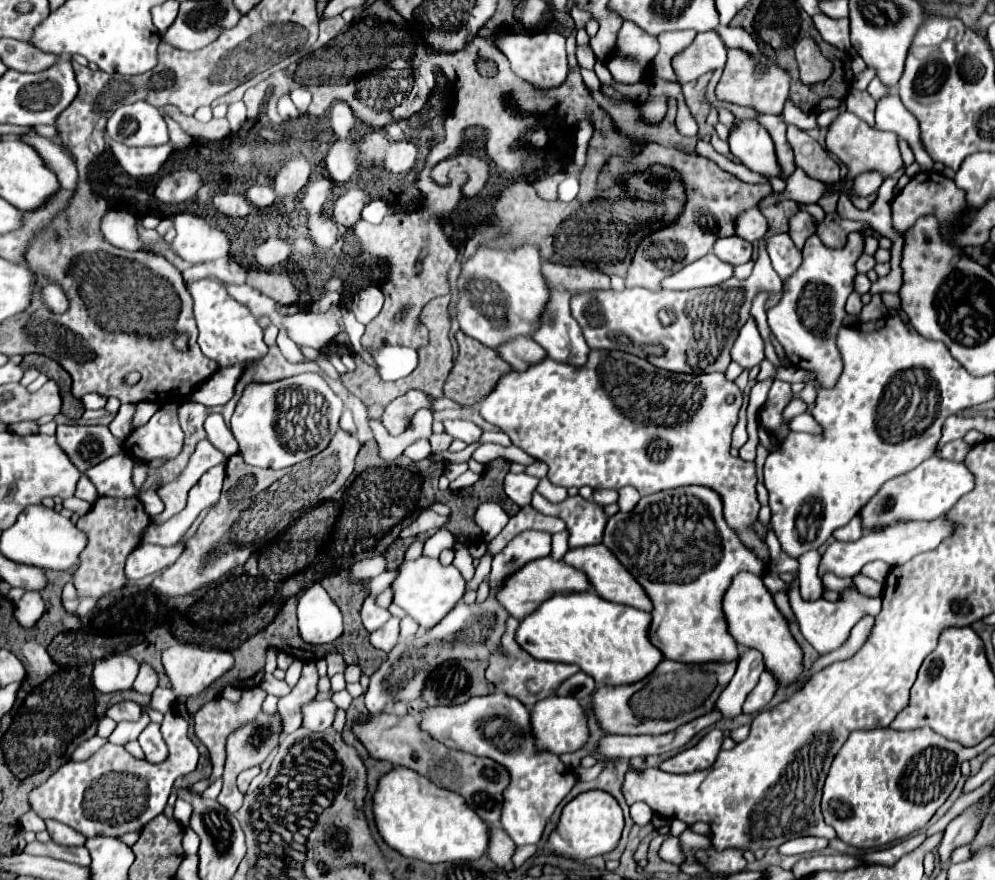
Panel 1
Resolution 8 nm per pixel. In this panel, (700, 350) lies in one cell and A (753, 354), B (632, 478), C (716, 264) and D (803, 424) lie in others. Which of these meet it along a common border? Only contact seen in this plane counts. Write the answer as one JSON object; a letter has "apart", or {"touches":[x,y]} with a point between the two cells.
{"A":{"touches":[737,337]},"B":{"touches":[654,364]},"C":{"touches":[691,288]},"D":"apart"}

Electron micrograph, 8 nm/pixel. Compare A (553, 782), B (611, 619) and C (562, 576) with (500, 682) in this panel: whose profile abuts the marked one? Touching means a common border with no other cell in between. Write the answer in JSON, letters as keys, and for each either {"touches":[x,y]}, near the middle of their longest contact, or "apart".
{"A":{"touches":[513,698]},"B":{"touches":[540,658]},"C":{"touches":[516,618]}}

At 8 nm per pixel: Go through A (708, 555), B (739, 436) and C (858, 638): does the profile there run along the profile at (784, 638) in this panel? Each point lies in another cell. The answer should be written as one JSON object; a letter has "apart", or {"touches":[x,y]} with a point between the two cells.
{"A":{"touches":[724,610]},"B":"apart","C":"apart"}

